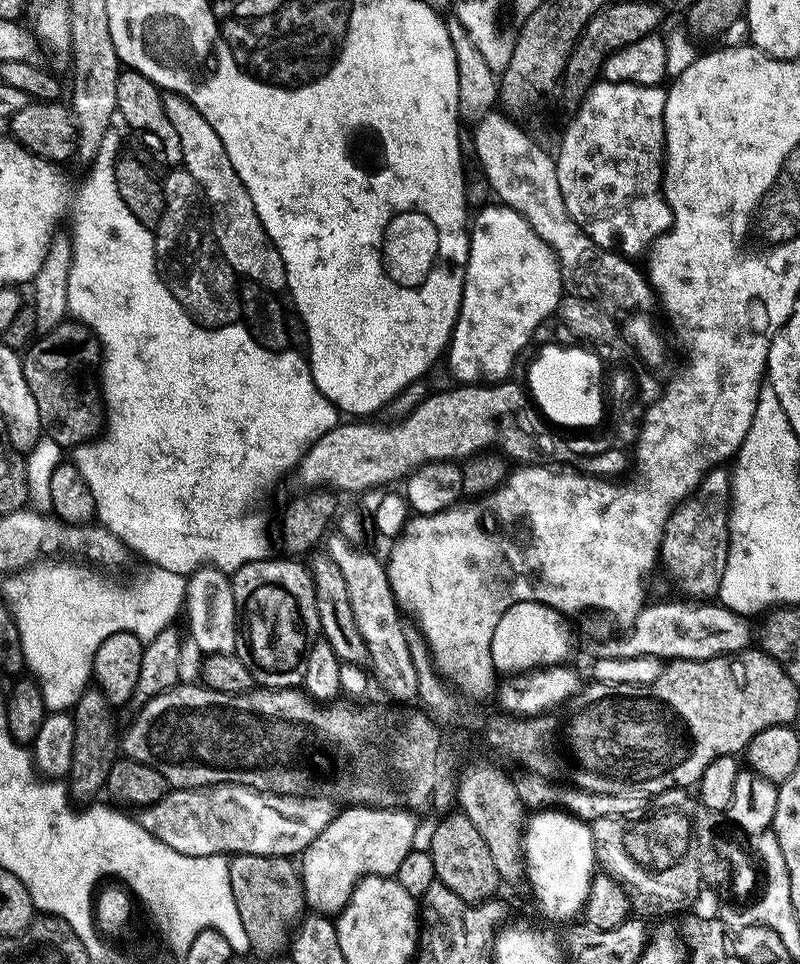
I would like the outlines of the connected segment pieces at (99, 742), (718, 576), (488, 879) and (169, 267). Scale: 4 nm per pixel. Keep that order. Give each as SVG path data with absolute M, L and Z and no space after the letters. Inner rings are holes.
M89 686L84 689L82 698L78 698L70 715L74 722L74 754L70 762L70 770L66 777L66 787L71 799L91 801L104 792L104 783L118 758L118 728L112 717L113 705L109 704L100 689ZM92 796L92 797L91 797Z
M723 467L712 469L693 492L693 497L686 499L672 512L667 520L663 541L660 544L660 562L665 566L671 580L690 600L712 600L721 590L722 574L725 573L726 558L729 552L728 510L731 501L731 477Z
M459 810L452 813L453 816L437 822L432 832L432 841L426 844L426 850L432 856L438 880L454 890L454 894L458 894L458 898L467 904L483 904L497 895L496 887L501 887L498 866L494 866L490 846L486 846L486 838L478 834L474 822L470 822L470 818Z
M176 166L169 172L172 173L162 180L164 209L154 230L156 266L160 269L160 278L196 323L203 324L205 328L235 324L242 316L238 277L220 253L216 237L210 231L204 193L200 191L198 182L194 182L194 174L184 167Z

